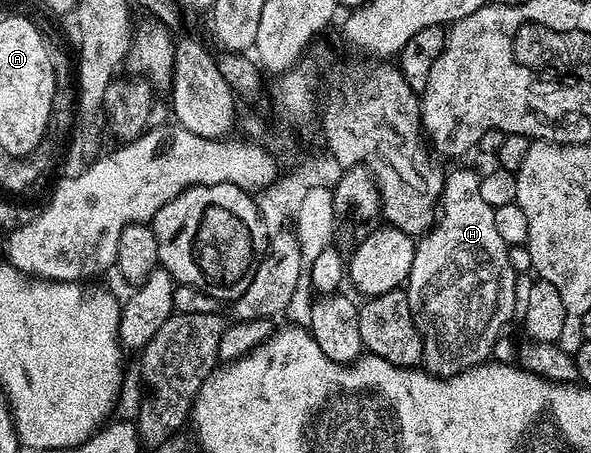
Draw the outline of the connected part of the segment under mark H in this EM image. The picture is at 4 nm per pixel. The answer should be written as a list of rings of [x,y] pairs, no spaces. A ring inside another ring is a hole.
[[[459,167],[455,172],[448,174],[443,181],[443,192],[439,198],[437,208],[437,218],[430,231],[416,242],[415,256],[413,257],[412,270],[407,275],[405,290],[409,309],[413,313],[415,328],[419,330],[419,337],[423,340],[421,352],[422,366],[432,375],[440,377],[450,377],[461,375],[467,368],[475,367],[488,358],[487,346],[498,337],[503,331],[503,326],[515,315],[515,267],[511,264],[511,255],[507,252],[507,243],[503,240],[503,235],[499,232],[499,223],[495,220],[496,208],[489,205],[489,201],[484,201],[481,197],[481,175],[480,172],[470,171],[467,167]]]

